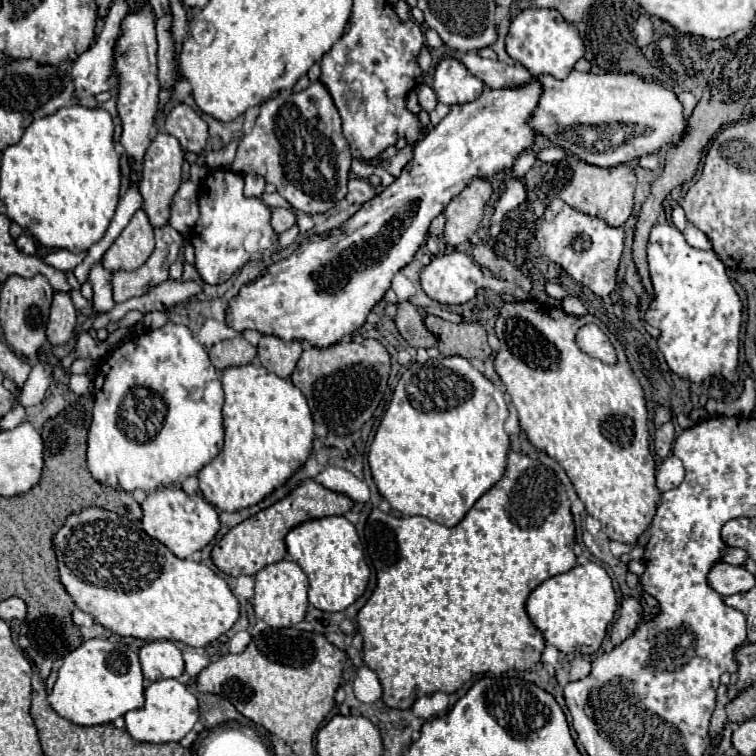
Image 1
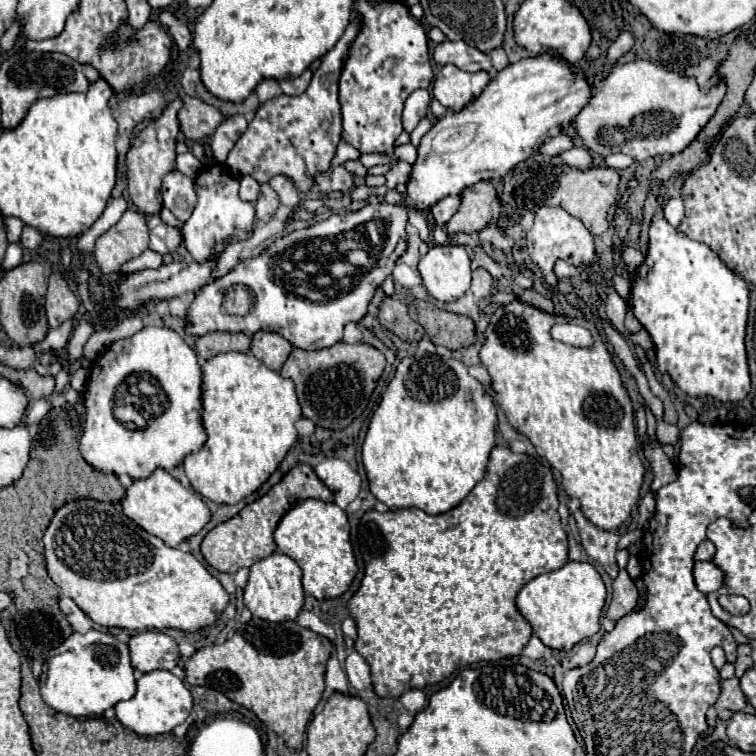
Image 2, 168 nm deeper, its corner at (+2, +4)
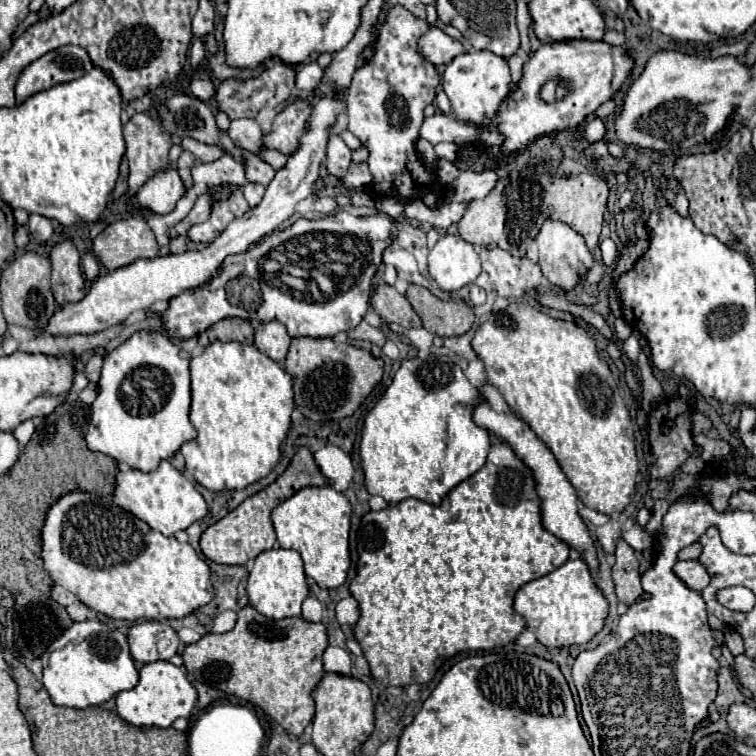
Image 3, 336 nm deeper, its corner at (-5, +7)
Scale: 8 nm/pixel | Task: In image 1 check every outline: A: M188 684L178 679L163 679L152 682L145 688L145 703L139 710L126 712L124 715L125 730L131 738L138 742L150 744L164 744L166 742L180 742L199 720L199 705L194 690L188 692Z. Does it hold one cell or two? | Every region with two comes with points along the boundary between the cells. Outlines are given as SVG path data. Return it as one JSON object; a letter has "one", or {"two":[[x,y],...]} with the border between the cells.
{"A":"one"}

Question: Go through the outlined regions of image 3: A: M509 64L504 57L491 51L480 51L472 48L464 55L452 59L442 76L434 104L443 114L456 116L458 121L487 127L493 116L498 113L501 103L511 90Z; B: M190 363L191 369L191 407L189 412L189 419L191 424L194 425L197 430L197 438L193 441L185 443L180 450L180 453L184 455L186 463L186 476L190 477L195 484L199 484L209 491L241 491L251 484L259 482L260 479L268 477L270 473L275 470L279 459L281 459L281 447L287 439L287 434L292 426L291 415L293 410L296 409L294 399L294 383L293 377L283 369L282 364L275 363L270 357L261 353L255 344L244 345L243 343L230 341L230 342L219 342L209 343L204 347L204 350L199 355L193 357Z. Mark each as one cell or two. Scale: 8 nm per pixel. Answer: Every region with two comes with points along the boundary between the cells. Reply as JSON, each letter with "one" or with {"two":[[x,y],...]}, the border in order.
{"A":{"two":[[441,86],[450,102],[450,111],[452,113]]},"B":"one"}

